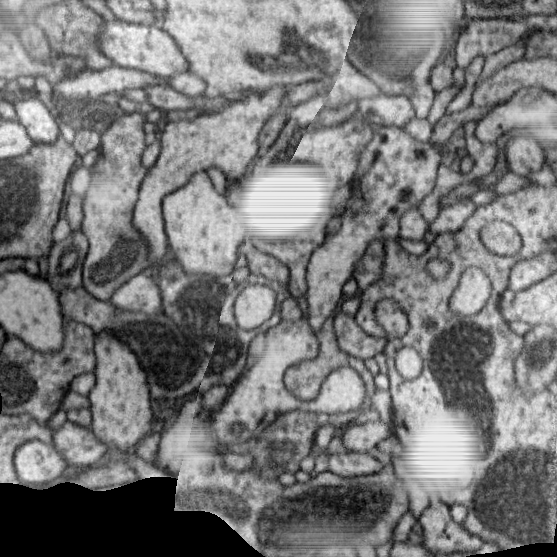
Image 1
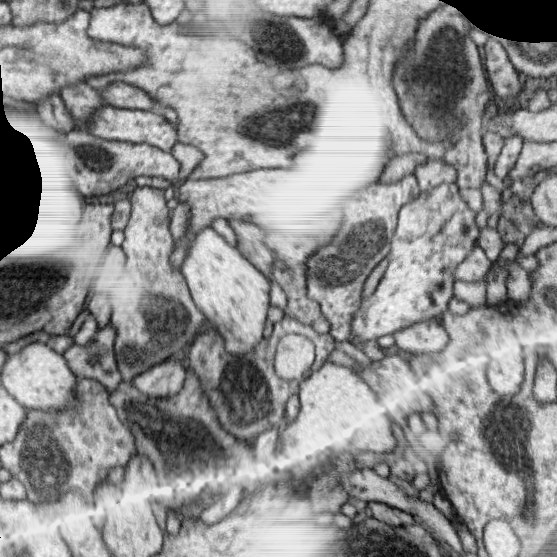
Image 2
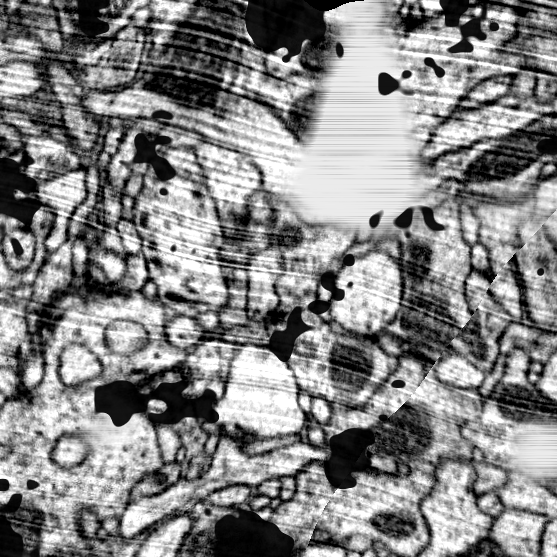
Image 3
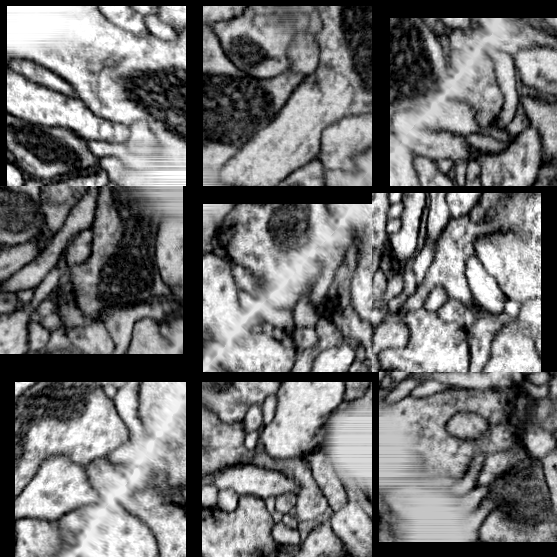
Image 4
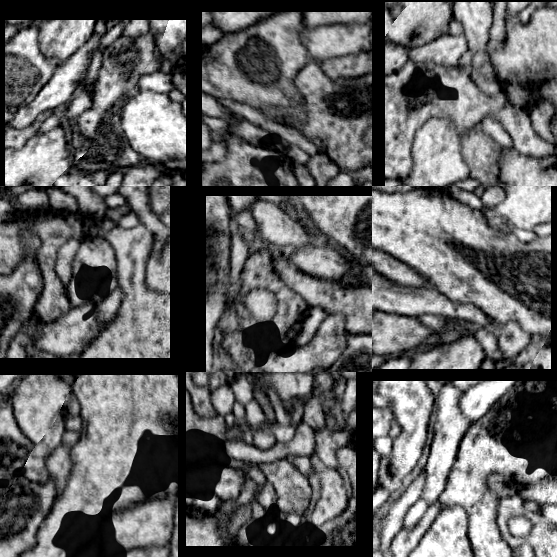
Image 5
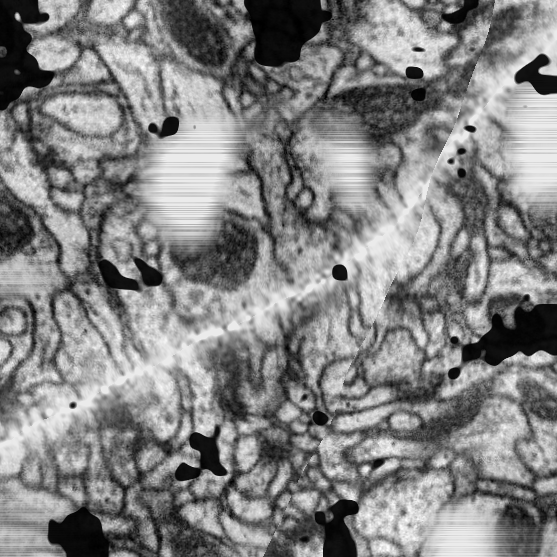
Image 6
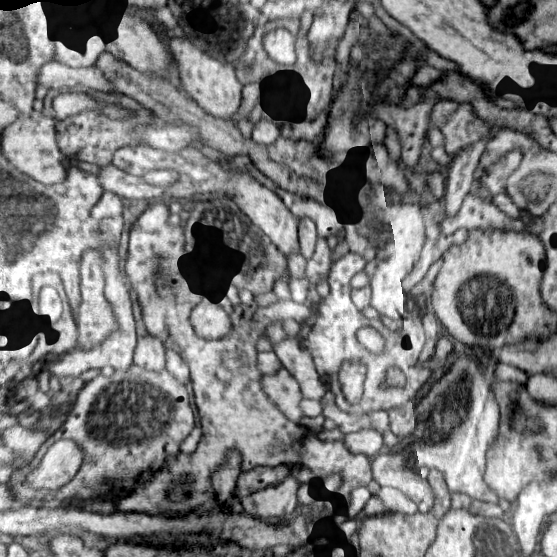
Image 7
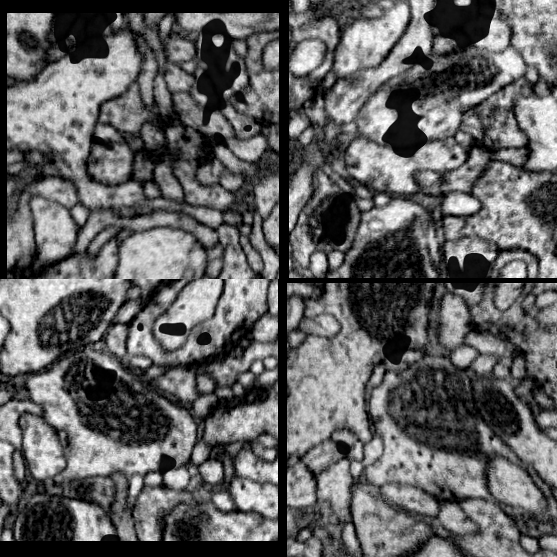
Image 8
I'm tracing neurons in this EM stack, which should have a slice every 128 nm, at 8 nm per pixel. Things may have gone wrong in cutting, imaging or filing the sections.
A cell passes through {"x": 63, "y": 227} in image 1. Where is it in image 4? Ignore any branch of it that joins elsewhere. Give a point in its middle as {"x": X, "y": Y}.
{"x": 65, "y": 415}

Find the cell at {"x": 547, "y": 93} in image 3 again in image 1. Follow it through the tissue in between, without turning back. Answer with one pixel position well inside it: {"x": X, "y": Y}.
{"x": 31, "y": 37}

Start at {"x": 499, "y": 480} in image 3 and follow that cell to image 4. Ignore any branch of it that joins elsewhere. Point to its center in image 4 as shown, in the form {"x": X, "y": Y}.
{"x": 103, "y": 474}

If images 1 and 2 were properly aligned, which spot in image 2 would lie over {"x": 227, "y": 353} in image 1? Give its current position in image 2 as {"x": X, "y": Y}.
{"x": 272, "y": 407}

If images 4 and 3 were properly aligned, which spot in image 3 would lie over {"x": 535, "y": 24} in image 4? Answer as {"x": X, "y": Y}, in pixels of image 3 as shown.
{"x": 42, "y": 32}

